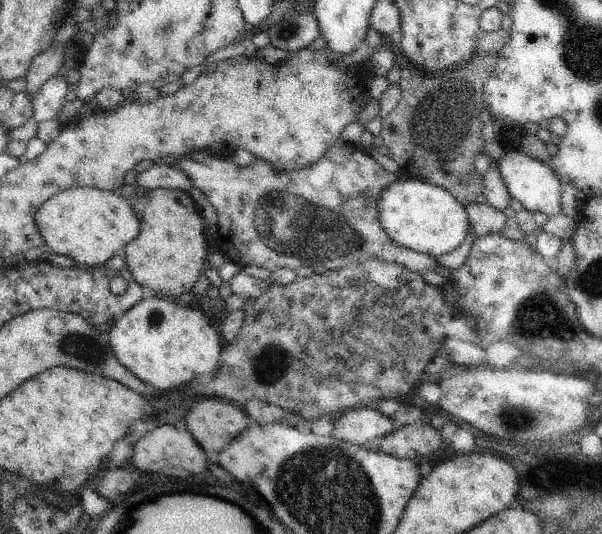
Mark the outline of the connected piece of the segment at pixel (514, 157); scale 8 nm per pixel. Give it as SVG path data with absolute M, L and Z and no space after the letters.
M517 147L499 159L499 171L504 184L509 192L510 199L515 198L526 210L544 212L548 217L562 214L561 203L561 179L554 169L544 161L538 160Z

